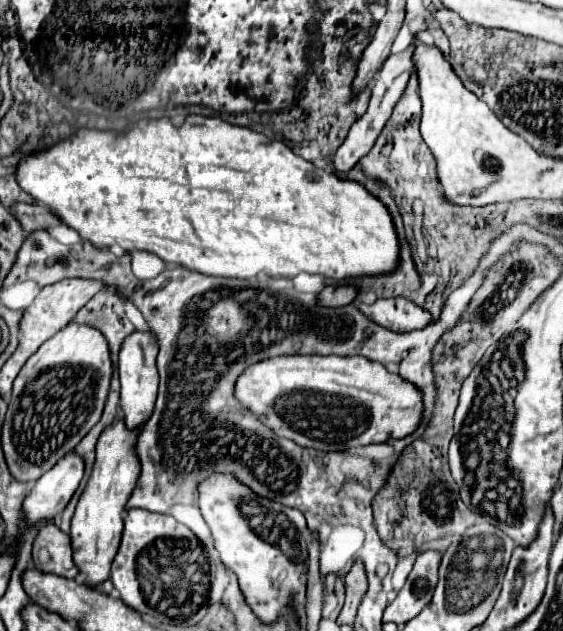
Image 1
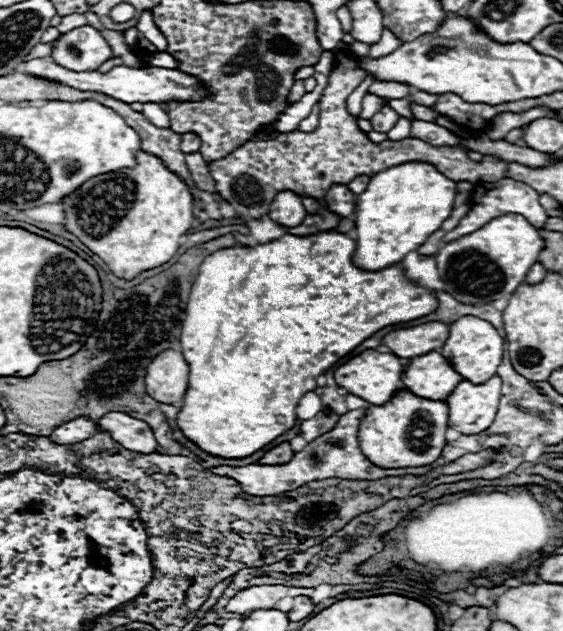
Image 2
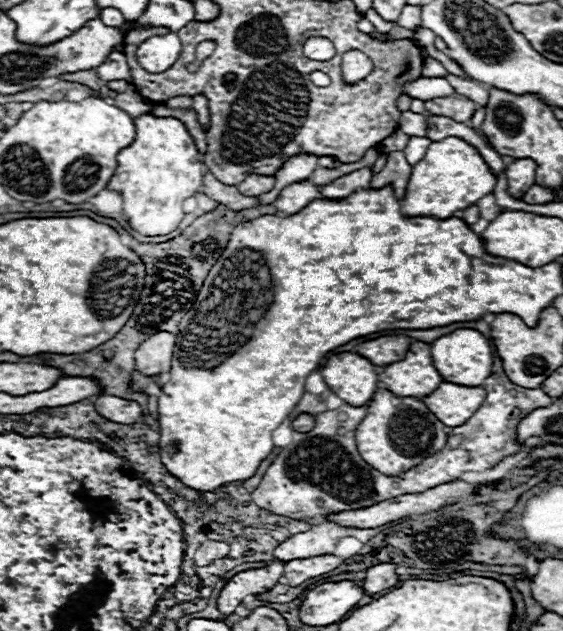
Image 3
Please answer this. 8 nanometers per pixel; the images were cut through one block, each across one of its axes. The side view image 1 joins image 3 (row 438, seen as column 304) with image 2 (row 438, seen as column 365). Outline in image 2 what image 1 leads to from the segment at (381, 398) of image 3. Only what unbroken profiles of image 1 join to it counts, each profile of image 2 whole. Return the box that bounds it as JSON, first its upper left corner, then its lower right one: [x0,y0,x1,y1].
[358,392,448,468]

